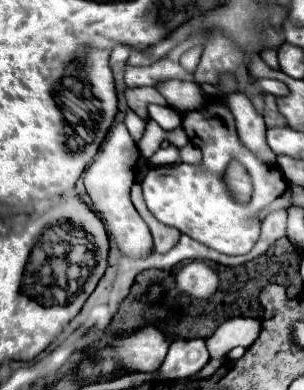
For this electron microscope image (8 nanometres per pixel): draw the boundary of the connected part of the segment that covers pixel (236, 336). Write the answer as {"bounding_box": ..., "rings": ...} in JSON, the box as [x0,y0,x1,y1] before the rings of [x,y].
{"bounding_box":[206,318,260,360],"rings":[[[230,318],[206,340],[210,357],[226,360],[228,352],[236,346],[250,346],[256,340],[260,320],[256,318]]]}

